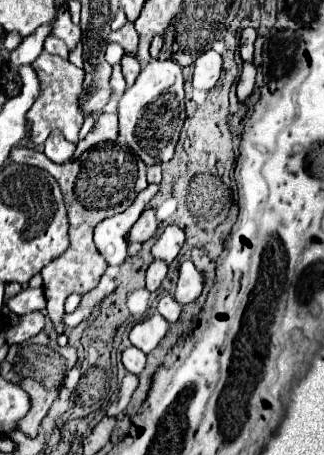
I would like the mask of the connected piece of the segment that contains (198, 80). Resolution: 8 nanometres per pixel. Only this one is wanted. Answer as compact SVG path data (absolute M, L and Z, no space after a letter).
M215 50L203 52L195 60L195 76L193 76L193 88L197 90L211 90L219 82L219 74L223 70L223 58Z

